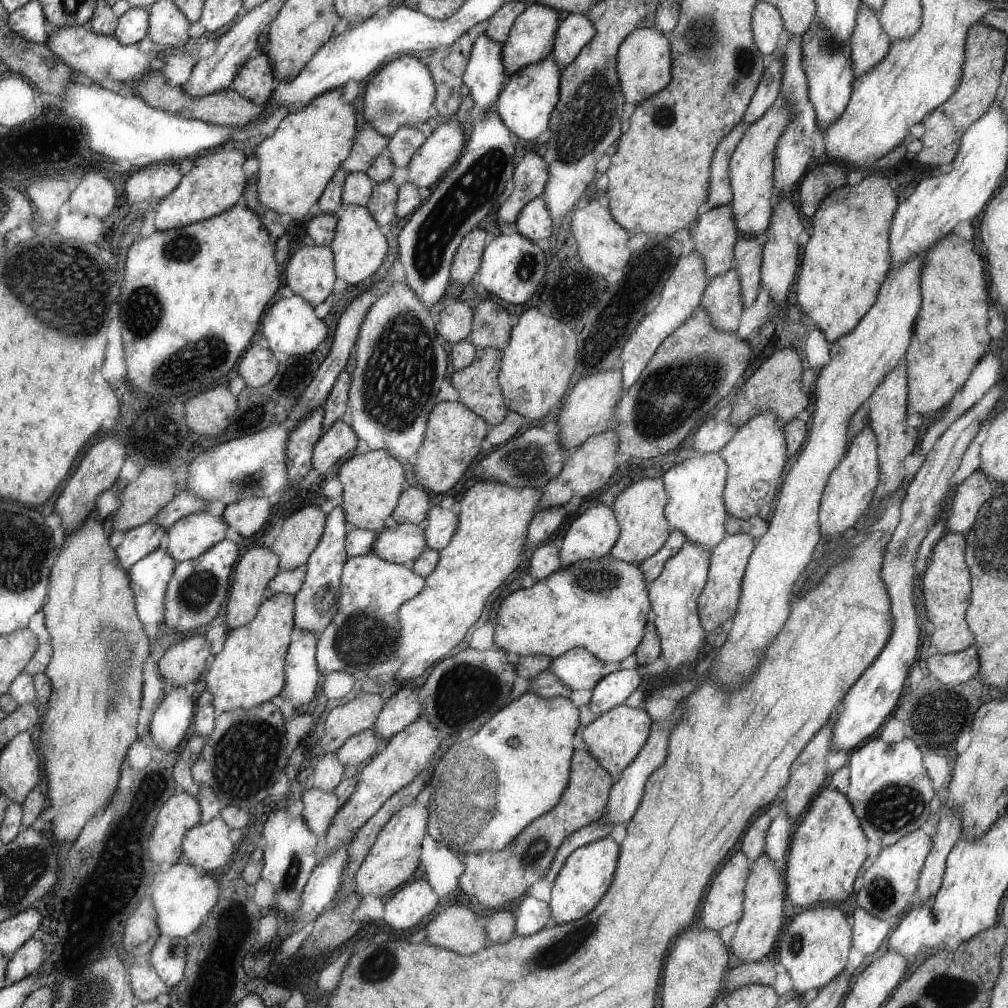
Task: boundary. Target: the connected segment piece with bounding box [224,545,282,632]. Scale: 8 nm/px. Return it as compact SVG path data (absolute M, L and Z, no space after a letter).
M256 545L256 548L248 550L236 563L232 573L232 592L226 609L225 622L228 631L247 625L259 612L264 601L270 598L274 592L270 590L270 582L282 572L280 568L281 558L270 547Z

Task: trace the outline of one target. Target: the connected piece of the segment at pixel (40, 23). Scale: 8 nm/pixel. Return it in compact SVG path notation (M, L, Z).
M38 1L27 2L9 14L11 31L31 43L46 43L50 28L43 5Z

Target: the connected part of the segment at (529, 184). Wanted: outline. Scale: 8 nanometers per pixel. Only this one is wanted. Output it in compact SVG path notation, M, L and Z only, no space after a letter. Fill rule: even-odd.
M536 152L526 155L515 168L515 181L509 194L497 208L497 223L515 222L516 217L531 201L547 188L549 164Z

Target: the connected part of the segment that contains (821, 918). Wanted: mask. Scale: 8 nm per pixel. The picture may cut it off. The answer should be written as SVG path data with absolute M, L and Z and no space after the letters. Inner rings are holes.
M828 904L804 910L790 919L783 937L779 940L775 959L785 966L800 997L809 988L825 987L830 981L836 980L846 968L846 960L852 948L850 942L853 942L852 931L846 914L840 908Z

